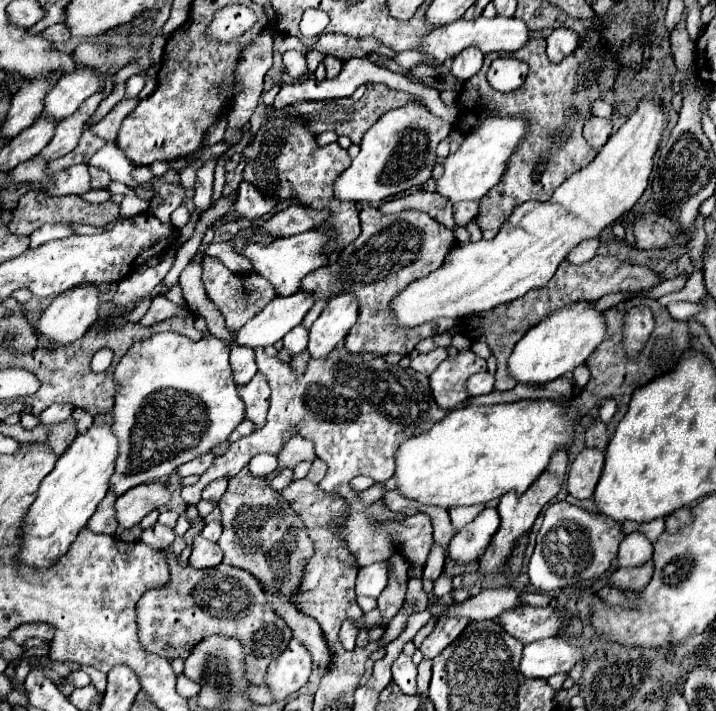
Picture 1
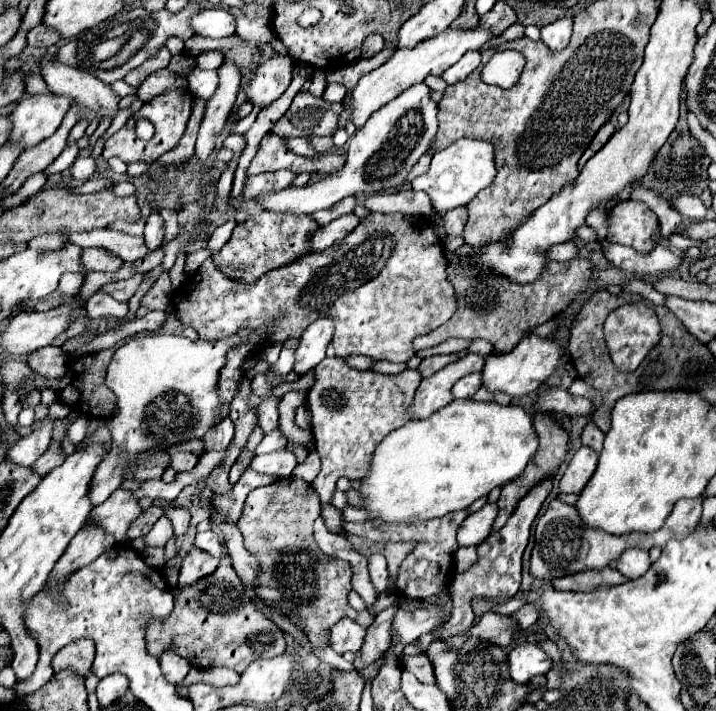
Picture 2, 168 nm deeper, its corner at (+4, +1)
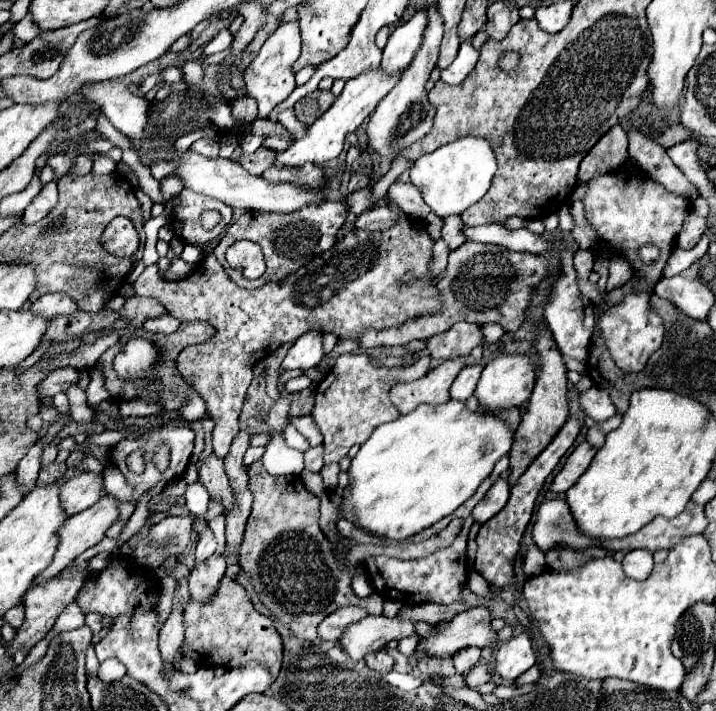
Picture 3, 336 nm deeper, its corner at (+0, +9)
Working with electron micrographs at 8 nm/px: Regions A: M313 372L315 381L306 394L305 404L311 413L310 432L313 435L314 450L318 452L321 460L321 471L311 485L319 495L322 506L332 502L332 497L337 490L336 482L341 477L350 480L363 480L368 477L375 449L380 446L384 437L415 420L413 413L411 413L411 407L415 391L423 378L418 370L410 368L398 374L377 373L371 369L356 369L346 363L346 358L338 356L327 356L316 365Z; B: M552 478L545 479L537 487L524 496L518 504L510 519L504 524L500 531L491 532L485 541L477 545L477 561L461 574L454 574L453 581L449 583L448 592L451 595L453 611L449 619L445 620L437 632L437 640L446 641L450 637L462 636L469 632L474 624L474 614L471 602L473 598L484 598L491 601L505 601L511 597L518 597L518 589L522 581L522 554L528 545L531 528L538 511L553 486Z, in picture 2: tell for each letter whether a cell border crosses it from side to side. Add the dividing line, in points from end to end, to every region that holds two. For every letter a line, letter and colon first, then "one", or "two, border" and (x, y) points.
A: one
B: one

